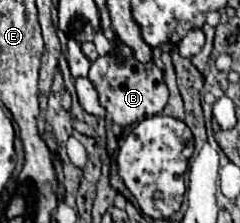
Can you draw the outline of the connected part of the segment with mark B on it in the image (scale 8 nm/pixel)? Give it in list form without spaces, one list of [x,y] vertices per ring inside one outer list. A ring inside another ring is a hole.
[[[121,46],[121,54],[125,56],[125,66],[117,66],[111,56],[99,56],[89,70],[89,80],[99,94],[99,104],[107,110],[107,116],[119,128],[127,128],[147,116],[161,114],[167,104],[167,86],[163,82],[163,72],[151,60],[149,64],[141,64],[131,56],[127,46]]]

